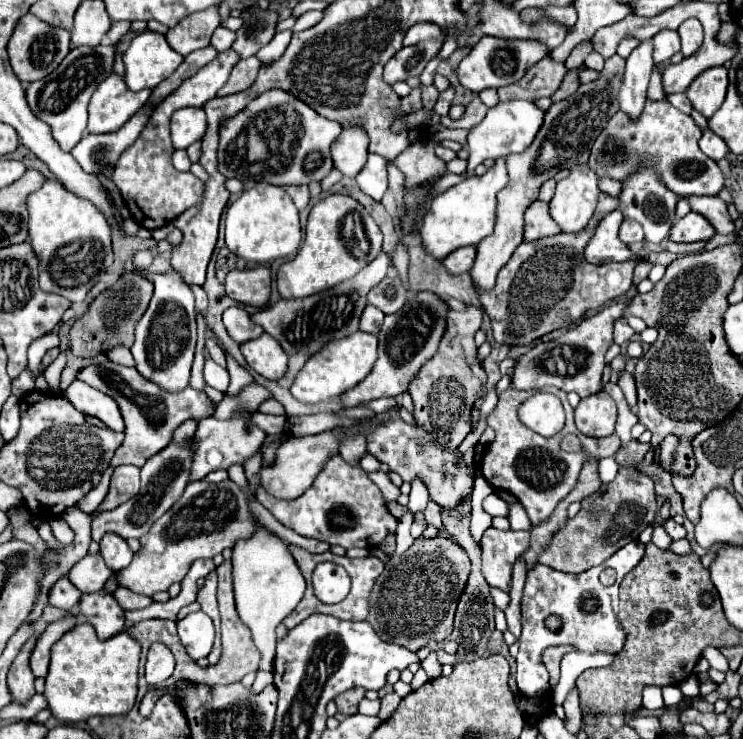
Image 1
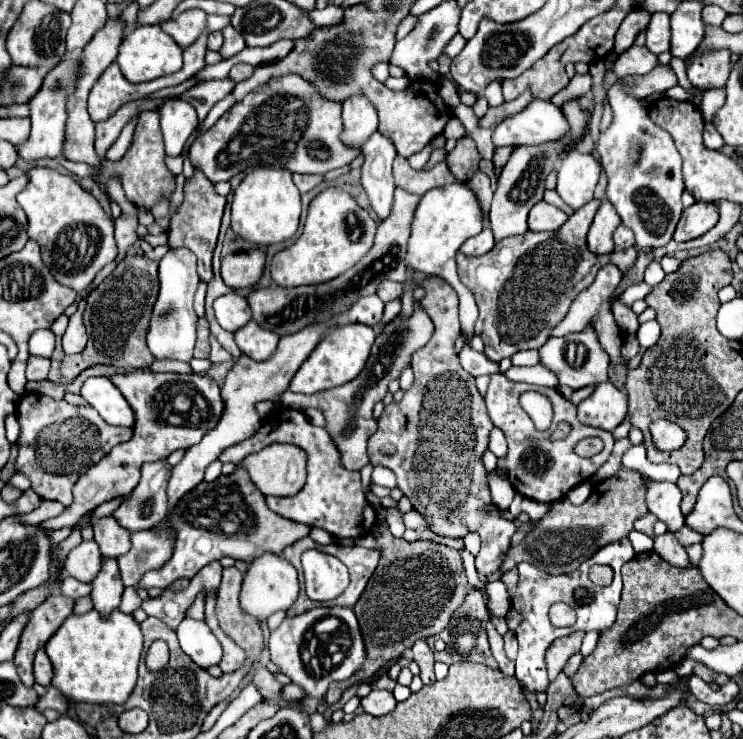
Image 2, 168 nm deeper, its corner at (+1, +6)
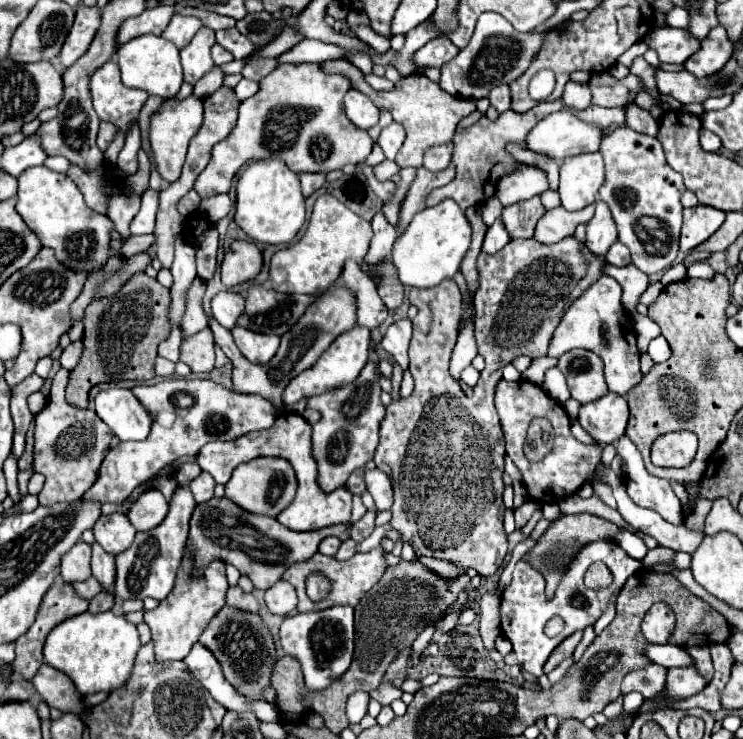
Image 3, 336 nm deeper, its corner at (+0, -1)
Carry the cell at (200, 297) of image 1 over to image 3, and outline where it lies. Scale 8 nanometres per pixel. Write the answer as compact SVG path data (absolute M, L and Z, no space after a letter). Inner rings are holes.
M196 278L188 290L188 304L186 304L186 314L182 318L182 330L184 330L184 336L192 336L204 328L208 328L208 316L202 308L202 296L204 296L204 290L206 290L206 284Z

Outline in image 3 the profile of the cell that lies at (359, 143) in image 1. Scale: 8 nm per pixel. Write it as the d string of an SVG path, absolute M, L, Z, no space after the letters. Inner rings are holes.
M358 90L346 92L344 110L346 110L346 116L350 118L350 122L362 130L372 128L374 124L378 124L378 118L380 118L380 110L370 102L368 96L364 96Z

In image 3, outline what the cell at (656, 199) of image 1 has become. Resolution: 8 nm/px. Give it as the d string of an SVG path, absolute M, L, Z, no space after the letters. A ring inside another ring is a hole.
M620 126L602 138L600 154L606 164L606 178L600 188L604 200L618 226L618 240L632 252L632 262L646 274L654 274L672 266L678 254L678 238L682 226L682 194L686 186L682 176L666 162L662 144L654 136L638 134L628 126Z

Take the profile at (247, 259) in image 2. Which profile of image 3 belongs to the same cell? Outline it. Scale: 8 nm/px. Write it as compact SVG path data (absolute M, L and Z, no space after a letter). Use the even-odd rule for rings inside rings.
M236 240L220 264L222 284L226 288L254 280L262 270L262 252L252 242Z

